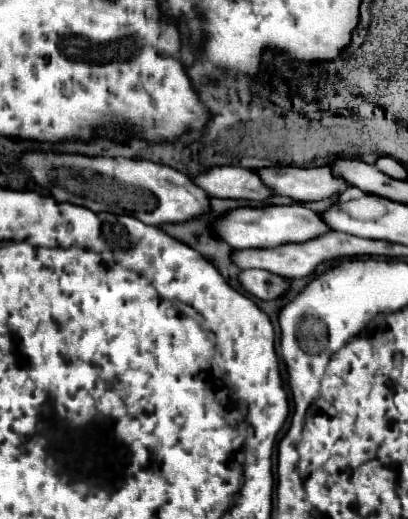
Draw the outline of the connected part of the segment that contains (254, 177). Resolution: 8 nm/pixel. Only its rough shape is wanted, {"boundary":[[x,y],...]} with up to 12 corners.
{"boundary":[[218,166],[194,178],[212,198],[264,202],[256,170]]}

